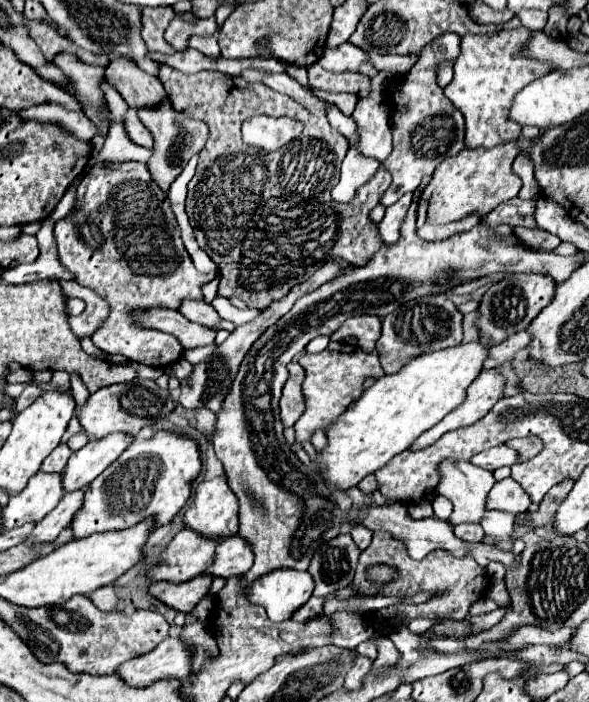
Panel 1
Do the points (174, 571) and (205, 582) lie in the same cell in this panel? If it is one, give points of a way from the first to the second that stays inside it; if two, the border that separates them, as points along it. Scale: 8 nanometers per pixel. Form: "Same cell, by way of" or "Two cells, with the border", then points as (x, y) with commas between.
Two cells, with the border (149, 582), (165, 580), (173, 583), (184, 583), (189, 579), (193, 579), (193, 577), (196, 577), (197, 575), (205, 573)

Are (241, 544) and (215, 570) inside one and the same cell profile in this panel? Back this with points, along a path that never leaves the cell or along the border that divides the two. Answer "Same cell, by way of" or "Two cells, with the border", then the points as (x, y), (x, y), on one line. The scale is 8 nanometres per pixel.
Same cell, by way of (224, 561)

